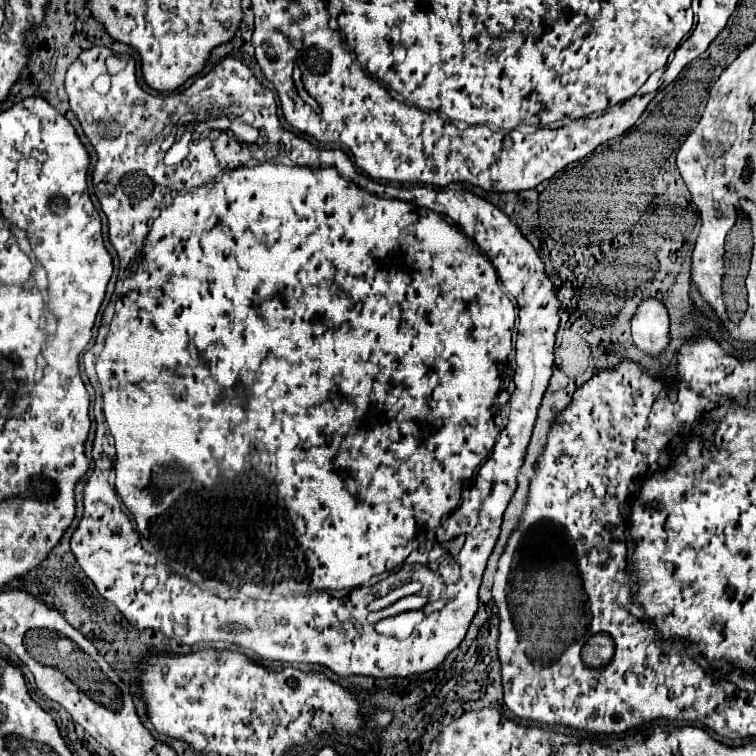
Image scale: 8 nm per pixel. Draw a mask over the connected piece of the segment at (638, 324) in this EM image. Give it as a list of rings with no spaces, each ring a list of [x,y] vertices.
[[[647,299],[639,305],[631,319],[631,333],[635,345],[647,355],[663,355],[669,347],[669,315],[663,303]]]

